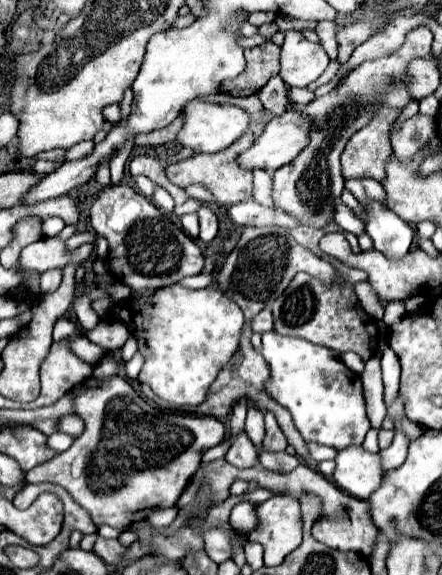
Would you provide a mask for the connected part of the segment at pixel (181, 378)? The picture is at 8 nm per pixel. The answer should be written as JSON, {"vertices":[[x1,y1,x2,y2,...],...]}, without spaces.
{"vertices":[[175,283,153,291,147,299,127,297,113,303,107,317,125,323,137,339,137,349,145,359,139,383,147,383,157,397,177,407,205,401,209,385,237,351,245,325,243,311,221,293,219,285,195,291]]}

